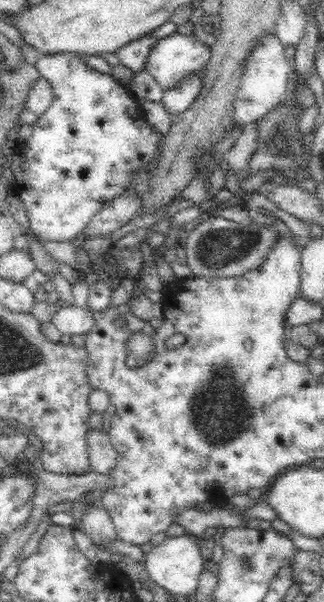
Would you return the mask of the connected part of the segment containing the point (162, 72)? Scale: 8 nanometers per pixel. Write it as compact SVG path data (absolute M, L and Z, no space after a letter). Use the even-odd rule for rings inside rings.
M174 32L153 45L145 59L145 70L165 91L187 75L204 73L209 57L210 47L201 43L197 34Z

